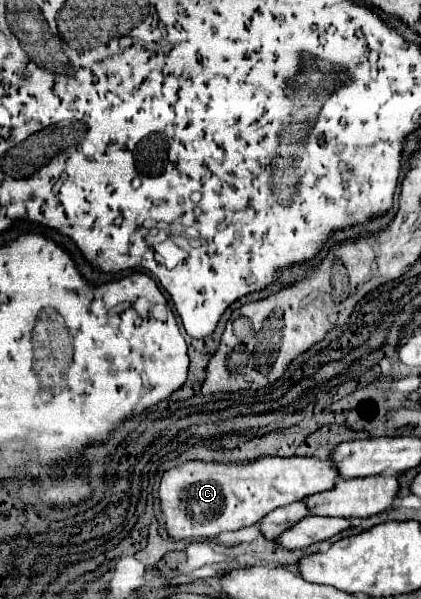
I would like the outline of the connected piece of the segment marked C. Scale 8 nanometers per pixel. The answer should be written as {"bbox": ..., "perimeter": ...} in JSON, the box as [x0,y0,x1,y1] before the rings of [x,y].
{"bbox":[158,457,338,541],"perimeter":[[[260,457],[246,463],[186,461],[162,475],[158,497],[164,527],[176,541],[210,539],[224,531],[256,525],[276,507],[290,505],[308,495],[332,489],[338,473],[330,461],[312,457]]]}

